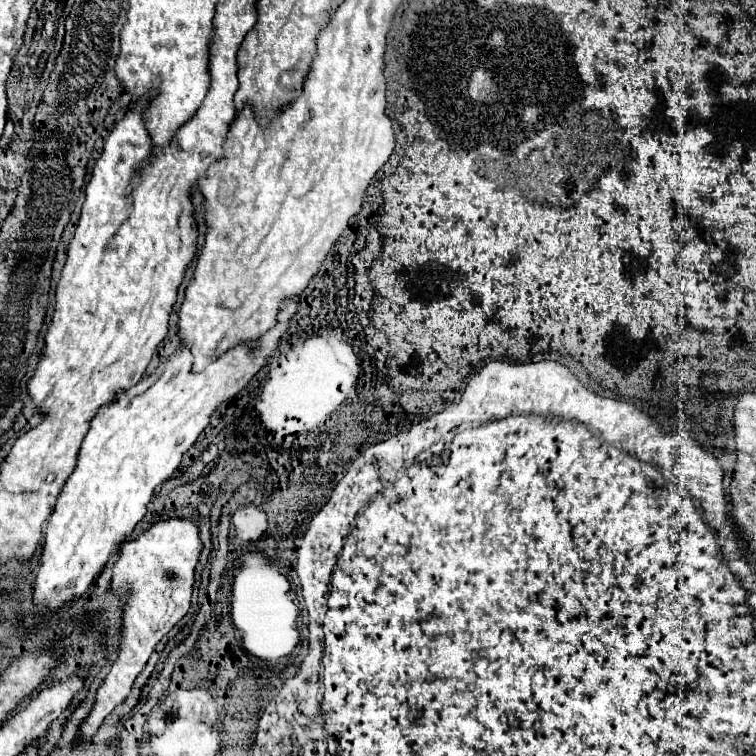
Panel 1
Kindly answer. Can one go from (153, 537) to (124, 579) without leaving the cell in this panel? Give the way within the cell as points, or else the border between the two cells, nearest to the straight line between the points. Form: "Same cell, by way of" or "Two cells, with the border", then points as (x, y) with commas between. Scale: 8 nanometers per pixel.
Same cell, by way of (148, 566)

